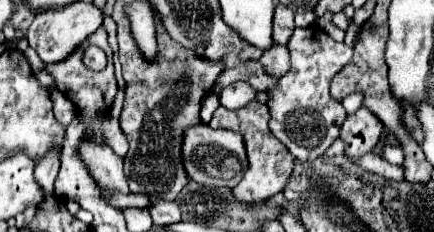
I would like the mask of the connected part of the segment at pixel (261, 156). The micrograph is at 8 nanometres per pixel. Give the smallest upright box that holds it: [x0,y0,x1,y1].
[210,101,294,203]

